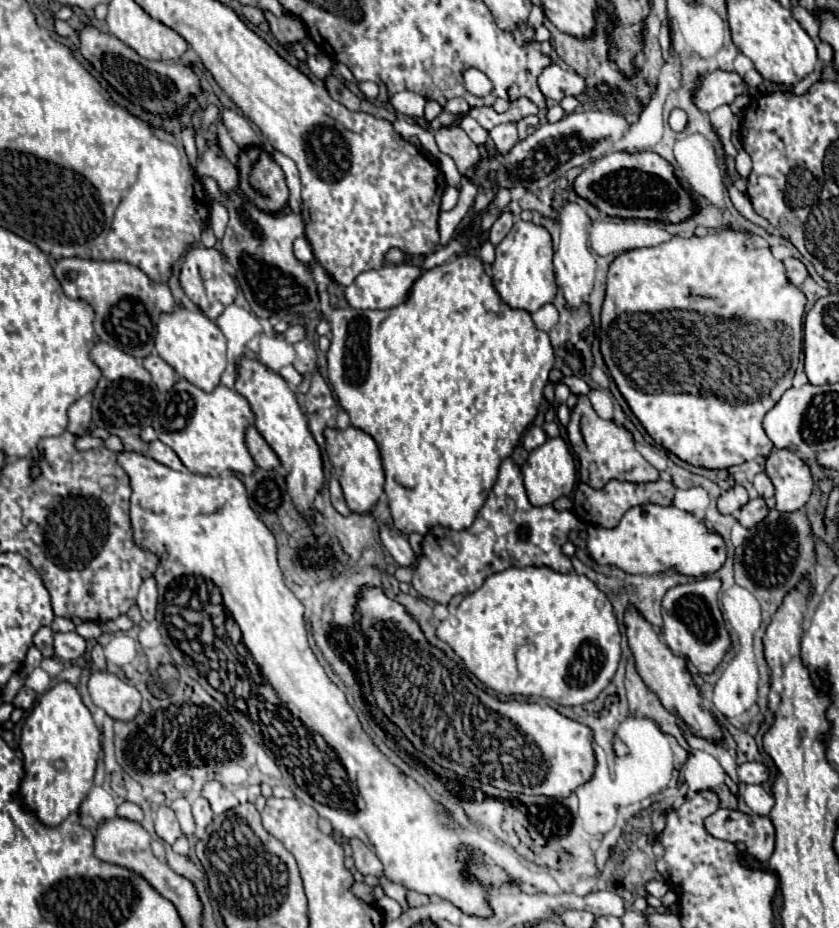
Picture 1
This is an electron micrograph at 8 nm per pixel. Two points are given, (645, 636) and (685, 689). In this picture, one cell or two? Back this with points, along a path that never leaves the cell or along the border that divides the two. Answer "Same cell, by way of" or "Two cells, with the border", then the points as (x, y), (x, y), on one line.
Same cell, by way of (678, 692)

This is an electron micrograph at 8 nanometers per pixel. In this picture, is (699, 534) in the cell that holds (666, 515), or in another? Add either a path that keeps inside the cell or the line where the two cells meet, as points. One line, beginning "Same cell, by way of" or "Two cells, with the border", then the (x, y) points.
Same cell, by way of (682, 522)

